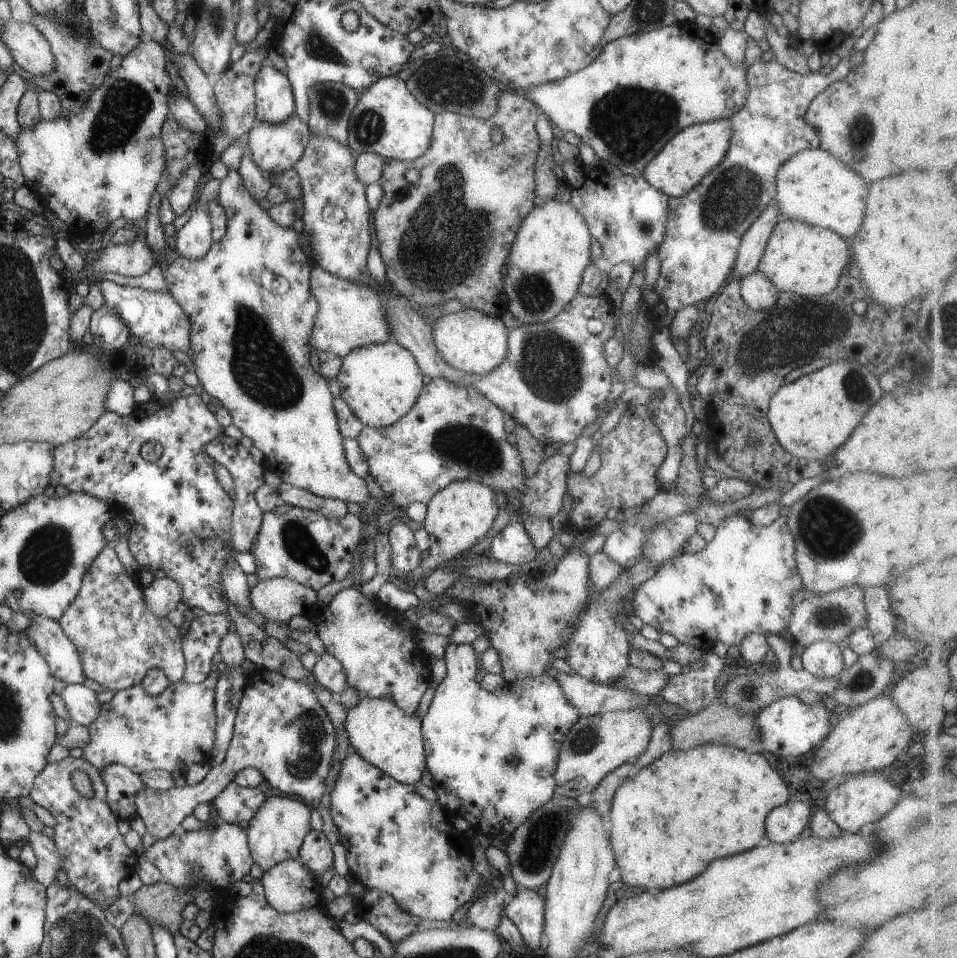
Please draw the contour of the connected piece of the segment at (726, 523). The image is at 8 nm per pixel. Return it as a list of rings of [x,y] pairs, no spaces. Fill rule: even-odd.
[[[731,514],[714,529],[715,536],[705,548],[693,554],[675,554],[637,588],[631,600],[631,614],[660,634],[673,636],[679,644],[701,650],[708,649],[714,640],[729,647],[739,645],[749,634],[779,635],[789,620],[791,596],[802,586],[796,574],[793,538],[787,532],[785,516],[761,527],[751,524],[746,514]]]

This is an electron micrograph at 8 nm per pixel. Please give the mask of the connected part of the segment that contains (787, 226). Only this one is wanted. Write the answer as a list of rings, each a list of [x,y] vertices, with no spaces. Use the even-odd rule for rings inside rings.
[[[782,219],[771,228],[756,270],[779,292],[805,298],[823,296],[837,286],[844,266],[849,263],[849,248],[848,240],[831,230]]]

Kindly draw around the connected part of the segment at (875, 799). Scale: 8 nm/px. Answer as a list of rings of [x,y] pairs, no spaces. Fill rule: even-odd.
[[[858,773],[851,778],[846,776],[846,779],[824,795],[825,802],[821,806],[841,831],[857,832],[865,824],[874,824],[902,797],[898,781],[888,780],[885,774],[869,776],[869,774]]]

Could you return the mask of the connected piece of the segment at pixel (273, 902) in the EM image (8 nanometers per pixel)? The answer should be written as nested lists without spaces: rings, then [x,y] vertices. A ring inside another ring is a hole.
[[[285,860],[279,862],[275,867],[263,873],[260,879],[261,886],[265,894],[265,899],[276,912],[298,912],[316,906],[321,900],[321,888],[316,880],[310,879],[307,870],[297,862],[297,860]]]

